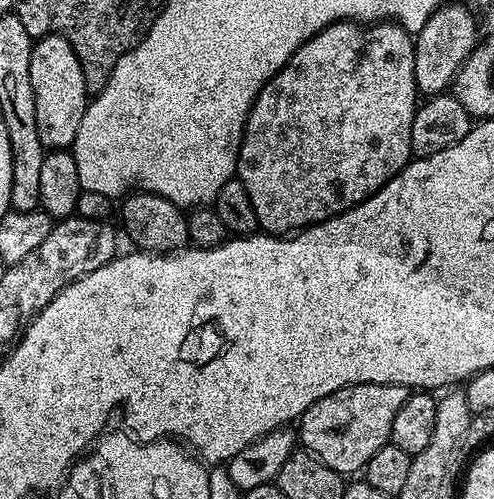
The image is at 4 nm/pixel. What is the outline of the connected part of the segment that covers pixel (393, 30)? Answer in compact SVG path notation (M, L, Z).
M390 20L377 24L359 24L356 22L333 22L328 28L321 30L316 36L309 38L296 53L290 57L288 64L279 74L272 76L268 84L256 96L246 121L246 130L242 133L242 144L238 153L238 169L236 177L248 191L248 200L252 200L252 208L256 212L259 227L265 233L275 236L290 236L301 232L308 226L315 226L329 218L336 218L345 210L359 206L368 200L388 180L392 180L402 172L407 162L411 161L410 141L412 140L412 120L414 112L420 105L420 95L416 84L416 60L414 59L414 38L404 27Z

